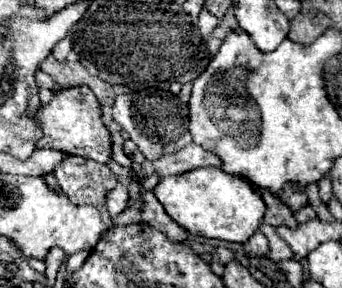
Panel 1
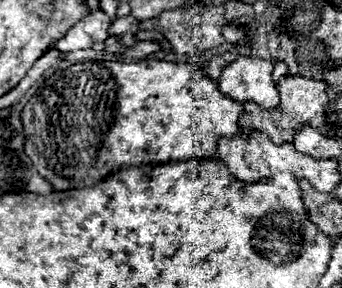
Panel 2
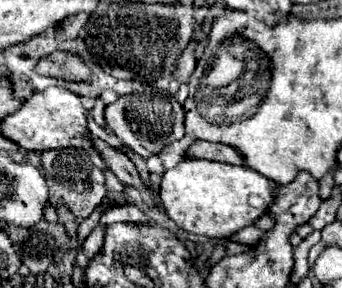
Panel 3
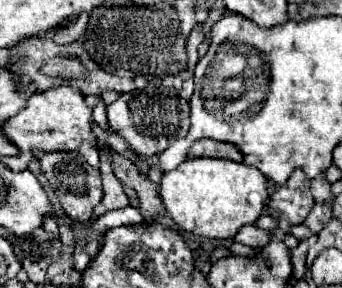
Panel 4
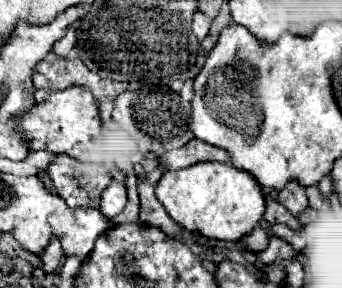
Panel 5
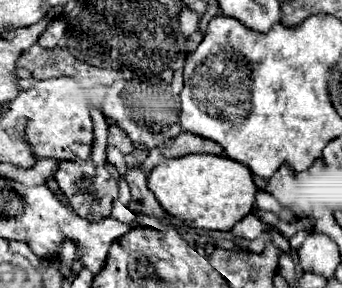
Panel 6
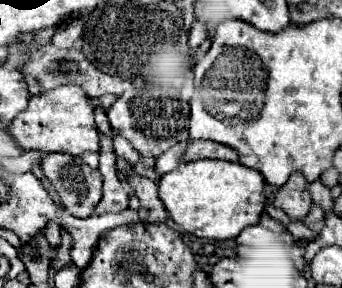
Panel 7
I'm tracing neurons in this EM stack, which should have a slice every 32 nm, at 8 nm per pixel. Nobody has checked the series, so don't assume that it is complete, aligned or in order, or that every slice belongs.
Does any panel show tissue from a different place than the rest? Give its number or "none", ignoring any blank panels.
2

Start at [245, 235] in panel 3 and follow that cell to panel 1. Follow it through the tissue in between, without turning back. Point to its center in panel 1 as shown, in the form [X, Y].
[258, 246]

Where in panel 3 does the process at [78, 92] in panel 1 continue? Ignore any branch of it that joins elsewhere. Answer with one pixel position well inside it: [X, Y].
[55, 120]

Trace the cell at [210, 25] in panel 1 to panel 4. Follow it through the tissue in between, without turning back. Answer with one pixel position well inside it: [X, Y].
[198, 36]

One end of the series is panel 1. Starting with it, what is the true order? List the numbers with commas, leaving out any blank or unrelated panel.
1, 5, 6, 7, 4, 3

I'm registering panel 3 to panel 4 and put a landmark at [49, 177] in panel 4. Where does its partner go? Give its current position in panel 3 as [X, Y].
[53, 173]

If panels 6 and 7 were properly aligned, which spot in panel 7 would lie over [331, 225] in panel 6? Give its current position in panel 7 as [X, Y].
[341, 237]

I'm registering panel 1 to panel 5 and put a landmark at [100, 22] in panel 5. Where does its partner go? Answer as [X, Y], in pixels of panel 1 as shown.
[100, 22]

